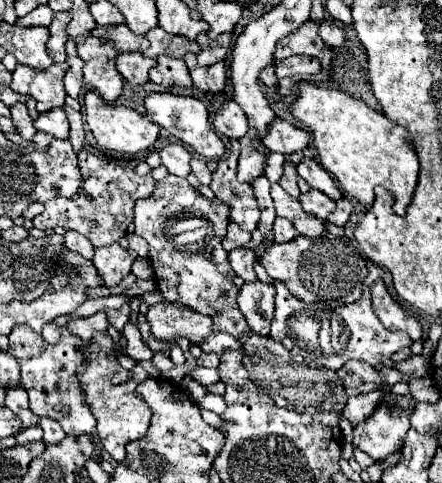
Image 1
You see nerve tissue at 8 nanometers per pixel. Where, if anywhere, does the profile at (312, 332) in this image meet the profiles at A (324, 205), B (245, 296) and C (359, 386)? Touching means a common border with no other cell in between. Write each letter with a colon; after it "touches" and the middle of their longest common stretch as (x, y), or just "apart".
A: apart
B: touches (274, 308)
C: touches (357, 359)

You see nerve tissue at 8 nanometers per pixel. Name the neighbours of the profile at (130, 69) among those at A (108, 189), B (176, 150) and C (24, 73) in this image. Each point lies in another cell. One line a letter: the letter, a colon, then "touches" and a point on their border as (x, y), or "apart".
A: apart
B: apart
C: apart

